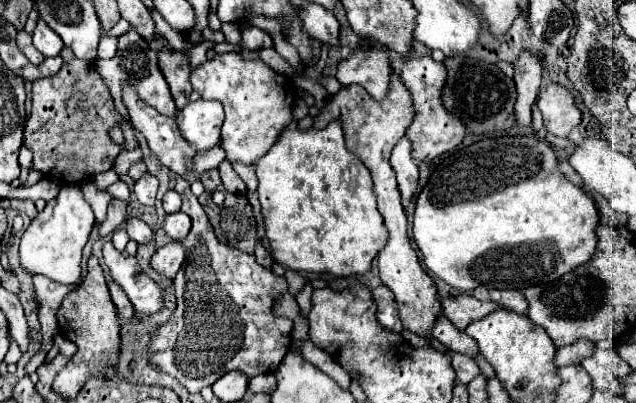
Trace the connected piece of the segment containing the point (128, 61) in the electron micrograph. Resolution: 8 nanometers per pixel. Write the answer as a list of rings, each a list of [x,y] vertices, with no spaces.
[[[129,30],[119,38],[117,54],[111,60],[97,60],[97,72],[101,72],[101,78],[105,80],[109,92],[113,96],[115,108],[123,120],[128,119],[127,108],[121,104],[121,84],[125,80],[129,84],[133,84],[137,88],[137,94],[141,96],[141,100],[147,102],[149,106],[153,106],[157,112],[161,112],[165,116],[177,116],[179,114],[177,106],[173,104],[169,86],[167,86],[167,82],[165,82],[165,78],[157,66],[157,52],[135,30]]]

